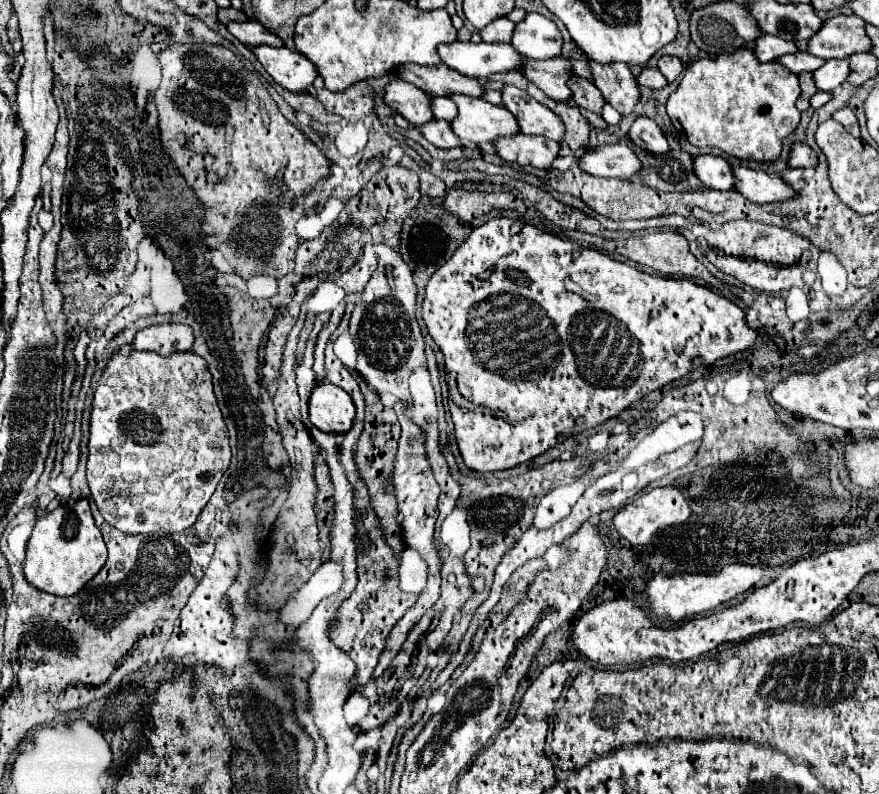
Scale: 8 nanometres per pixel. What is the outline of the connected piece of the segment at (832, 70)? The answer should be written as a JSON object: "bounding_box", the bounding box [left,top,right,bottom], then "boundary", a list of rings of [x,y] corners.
{"bounding_box":[813,58,851,92],"boundary":[[[843,58],[843,60],[827,60],[819,70],[813,72],[815,86],[819,90],[833,92],[835,88],[839,88],[847,80],[849,72],[851,72],[851,68],[849,68],[847,58]]]}

